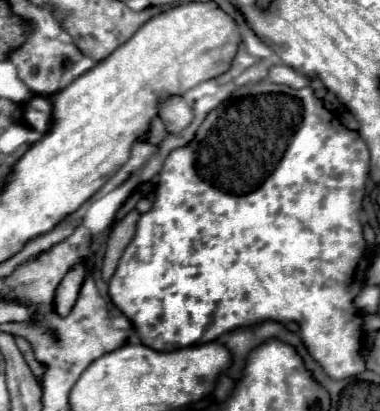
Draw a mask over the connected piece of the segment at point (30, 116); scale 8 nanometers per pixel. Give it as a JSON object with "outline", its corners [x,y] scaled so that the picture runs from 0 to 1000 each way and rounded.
{"outline":[[[92,236],[61,251],[61,285],[82,314],[118,324],[129,314],[129,285],[139,285],[139,251],[124,236]]]}

